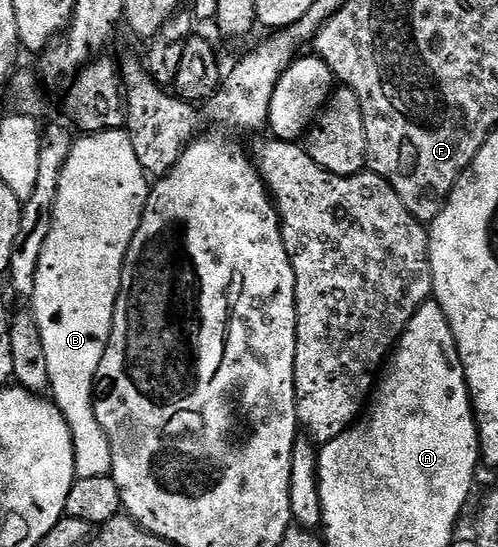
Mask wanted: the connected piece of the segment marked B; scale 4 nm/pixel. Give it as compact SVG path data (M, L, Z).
M126 129L83 134L72 141L65 168L61 172L61 184L57 188L49 236L45 240L45 248L41 248L41 260L37 264L37 284L29 299L29 310L34 314L35 323L41 332L45 364L49 364L50 397L65 416L73 436L76 478L108 476L111 472L111 445L101 424L97 424L95 419L95 377L113 328L123 261L143 219L148 193L149 175L141 168L137 152L133 152L133 144Z

